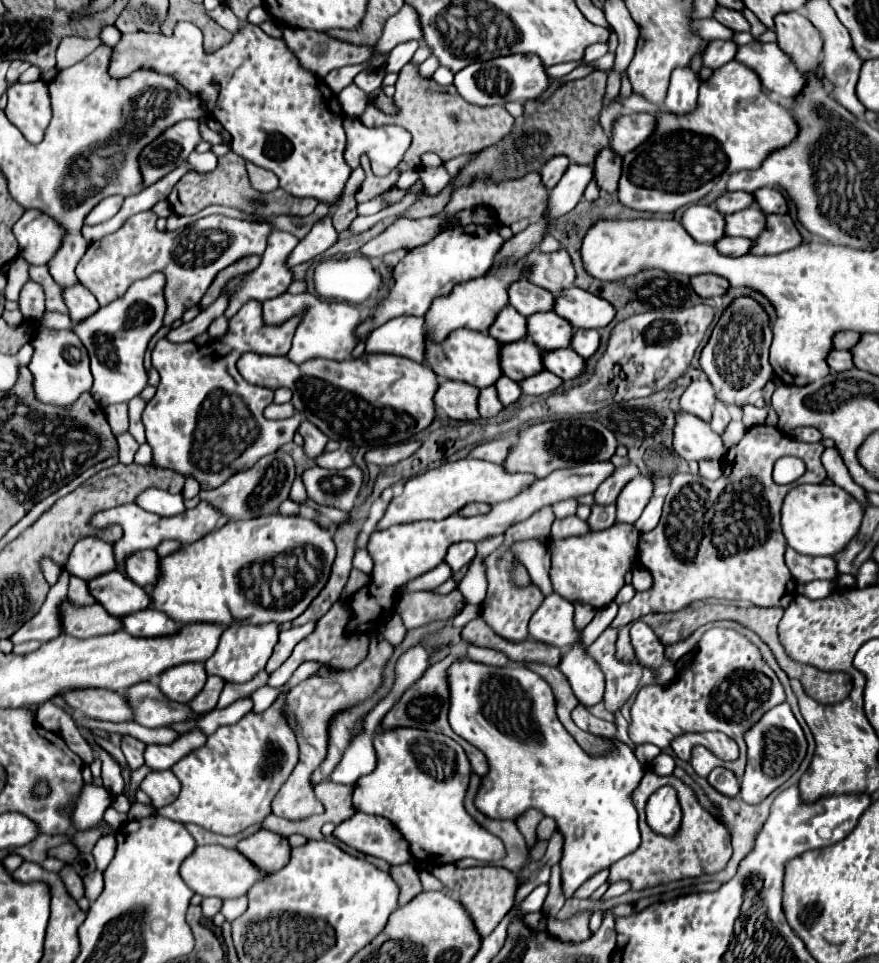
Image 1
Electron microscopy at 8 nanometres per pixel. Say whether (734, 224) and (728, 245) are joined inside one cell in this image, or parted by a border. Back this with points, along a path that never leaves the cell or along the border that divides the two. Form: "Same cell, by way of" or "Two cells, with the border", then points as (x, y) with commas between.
Two cells, with the border (725, 236), (752, 239)

